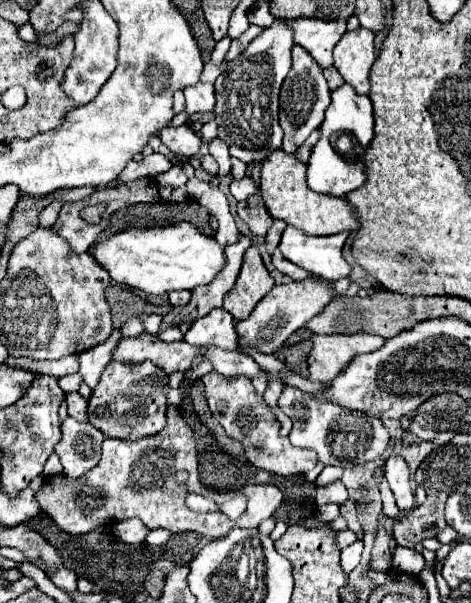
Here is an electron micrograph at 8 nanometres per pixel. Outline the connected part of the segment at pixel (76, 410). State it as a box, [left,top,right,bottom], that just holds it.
[65,393,87,421]

